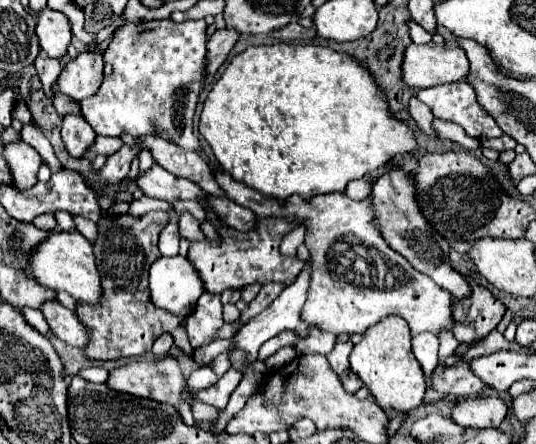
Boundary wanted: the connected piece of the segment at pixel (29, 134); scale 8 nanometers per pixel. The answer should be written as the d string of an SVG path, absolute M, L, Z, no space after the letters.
M23 124L21 130L23 130L23 140L25 140L29 146L33 146L33 148L41 154L43 160L47 160L51 172L59 172L59 170L61 170L59 160L57 160L57 156L53 154L53 148L51 148L49 140L43 136L43 132L41 132L39 128L35 128L35 126L29 126L29 124Z

